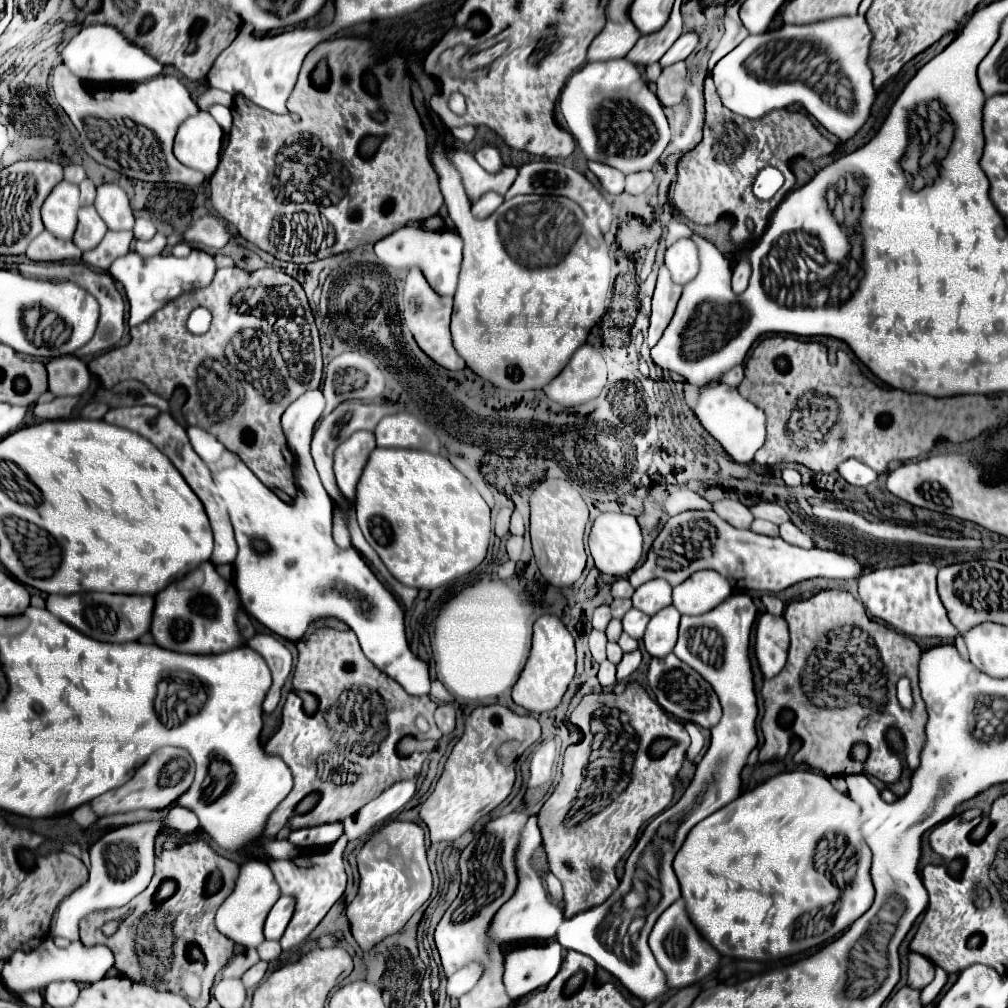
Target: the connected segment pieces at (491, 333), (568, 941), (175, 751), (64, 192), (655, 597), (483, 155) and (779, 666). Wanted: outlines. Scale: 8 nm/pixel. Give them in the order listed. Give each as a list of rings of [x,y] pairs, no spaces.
[[[439,132],[429,152],[429,162],[439,176],[449,220],[465,242],[451,316],[453,346],[465,364],[493,386],[505,390],[539,390],[565,368],[573,352],[585,344],[591,328],[611,304],[613,280],[607,244],[599,226],[585,216],[577,202],[565,196],[515,196],[505,200],[489,218],[473,218],[461,176],[447,154]]]
[[[731,594],[725,598],[725,602],[721,602],[721,606],[717,606],[717,610],[697,618],[681,616],[679,642],[677,650],[673,652],[677,652],[679,660],[697,670],[715,688],[723,706],[723,718],[717,726],[711,728],[709,750],[697,764],[695,778],[685,790],[683,798],[669,810],[661,812],[643,830],[631,856],[625,862],[625,876],[619,888],[603,904],[589,908],[571,920],[563,920],[557,932],[557,942],[563,948],[591,956],[643,1004],[661,998],[669,990],[665,974],[657,966],[655,956],[647,946],[647,938],[659,914],[681,896],[677,876],[671,868],[673,858],[695,824],[739,796],[739,774],[747,762],[749,752],[757,746],[757,698],[749,664],[749,634],[755,616],[757,608],[749,594]]]
[[[161,748],[149,756],[149,760],[135,772],[135,776],[121,788],[109,790],[97,798],[93,798],[89,804],[97,816],[107,816],[115,812],[127,812],[127,810],[161,810],[163,806],[175,802],[193,782],[195,776],[195,762],[183,748]]]
[[[65,180],[59,182],[41,208],[45,228],[61,240],[71,240],[77,226],[79,208],[79,186]]]
[[[661,578],[645,582],[633,594],[633,606],[637,610],[643,610],[649,616],[653,616],[655,612],[659,612],[661,608],[665,608],[669,604],[671,604],[671,586],[669,586],[669,582],[665,582]]]
[[[483,146],[483,148],[475,154],[475,160],[477,160],[487,172],[491,172],[491,174],[497,174],[497,172],[501,172],[501,170],[505,168],[503,158],[501,158],[501,154],[499,154],[499,150],[497,150],[495,146]]]
[[[763,614],[757,622],[755,658],[765,680],[777,676],[783,670],[787,650],[789,650],[789,630],[785,618]]]

